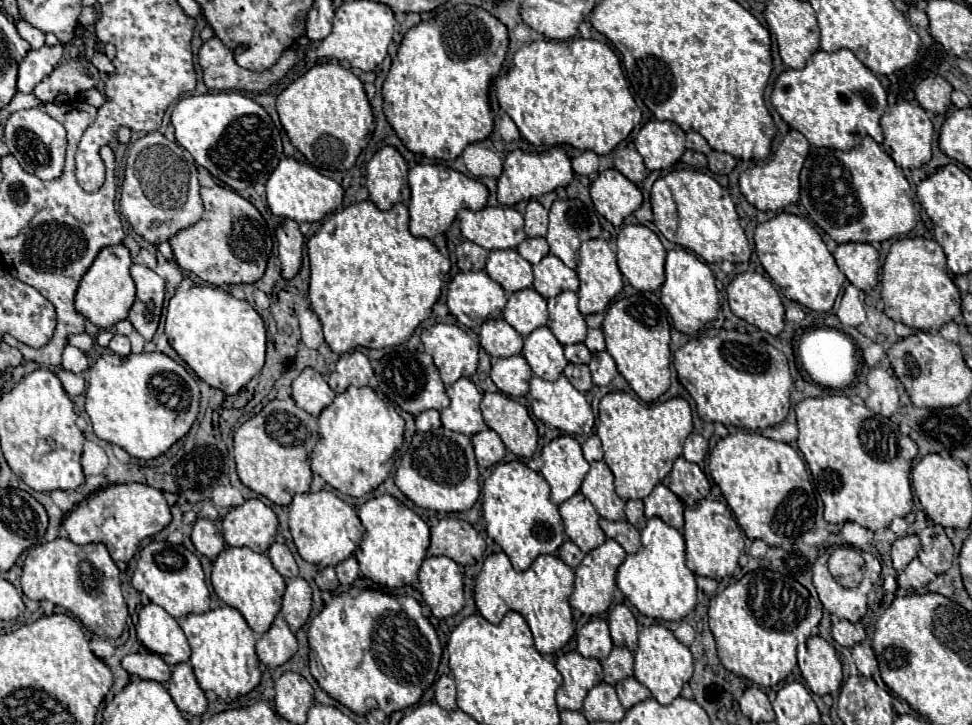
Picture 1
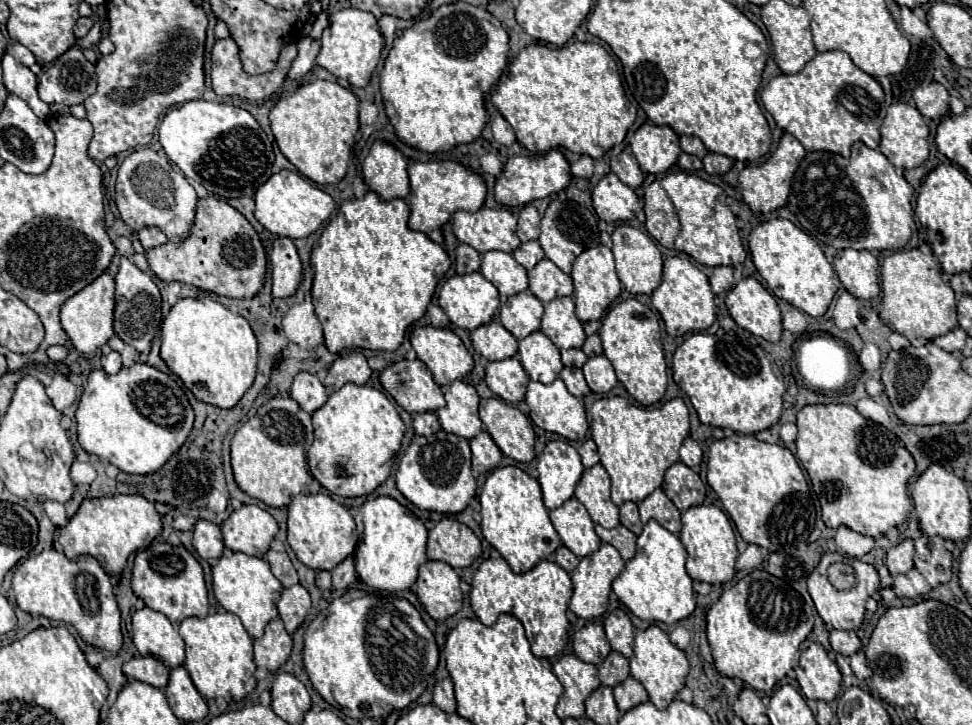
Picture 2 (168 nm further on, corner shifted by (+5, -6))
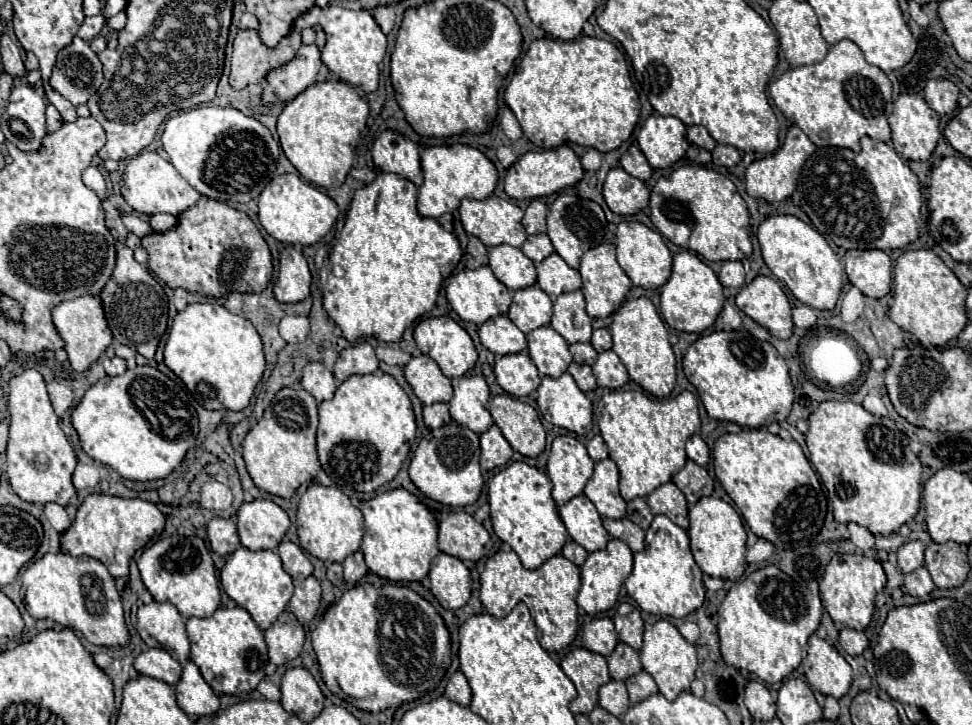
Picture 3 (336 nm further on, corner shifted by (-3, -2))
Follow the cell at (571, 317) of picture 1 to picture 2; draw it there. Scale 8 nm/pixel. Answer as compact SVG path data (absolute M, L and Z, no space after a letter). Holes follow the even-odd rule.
M555 297L545 305L541 331L559 347L583 347L585 331L581 321L575 317L575 303L571 297Z

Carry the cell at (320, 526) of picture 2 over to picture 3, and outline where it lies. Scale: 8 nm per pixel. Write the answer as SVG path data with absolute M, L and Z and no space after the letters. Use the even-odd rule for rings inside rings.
M311 483L303 493L297 511L297 531L299 541L305 551L319 557L321 561L339 561L343 563L351 553L361 547L363 539L363 515L357 507L351 505L349 497L337 487L325 487L319 483Z

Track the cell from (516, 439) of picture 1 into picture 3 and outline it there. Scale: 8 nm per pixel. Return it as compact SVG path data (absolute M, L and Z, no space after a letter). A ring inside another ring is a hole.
M497 395L489 401L489 413L513 451L537 457L545 449L545 429L537 411L511 395Z

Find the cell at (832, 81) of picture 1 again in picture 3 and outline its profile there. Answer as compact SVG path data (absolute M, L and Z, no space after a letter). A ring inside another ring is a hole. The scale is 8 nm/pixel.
M849 39L829 47L821 63L803 67L789 65L787 73L769 85L769 95L779 111L819 147L847 147L859 151L859 139L863 135L893 147L887 123L893 111L891 81L879 67L865 61L861 49Z

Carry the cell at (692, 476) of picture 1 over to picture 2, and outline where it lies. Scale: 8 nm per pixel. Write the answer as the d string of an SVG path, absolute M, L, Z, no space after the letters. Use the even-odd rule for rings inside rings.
M675 463L667 469L661 487L679 511L685 511L693 505L701 505L705 499L705 485L701 477L683 463Z

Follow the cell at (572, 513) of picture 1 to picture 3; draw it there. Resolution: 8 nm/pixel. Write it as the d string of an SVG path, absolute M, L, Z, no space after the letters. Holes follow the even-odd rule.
M577 495L565 505L561 505L559 515L573 541L577 541L585 551L593 553L605 549L609 533L605 531L595 505L585 495Z

